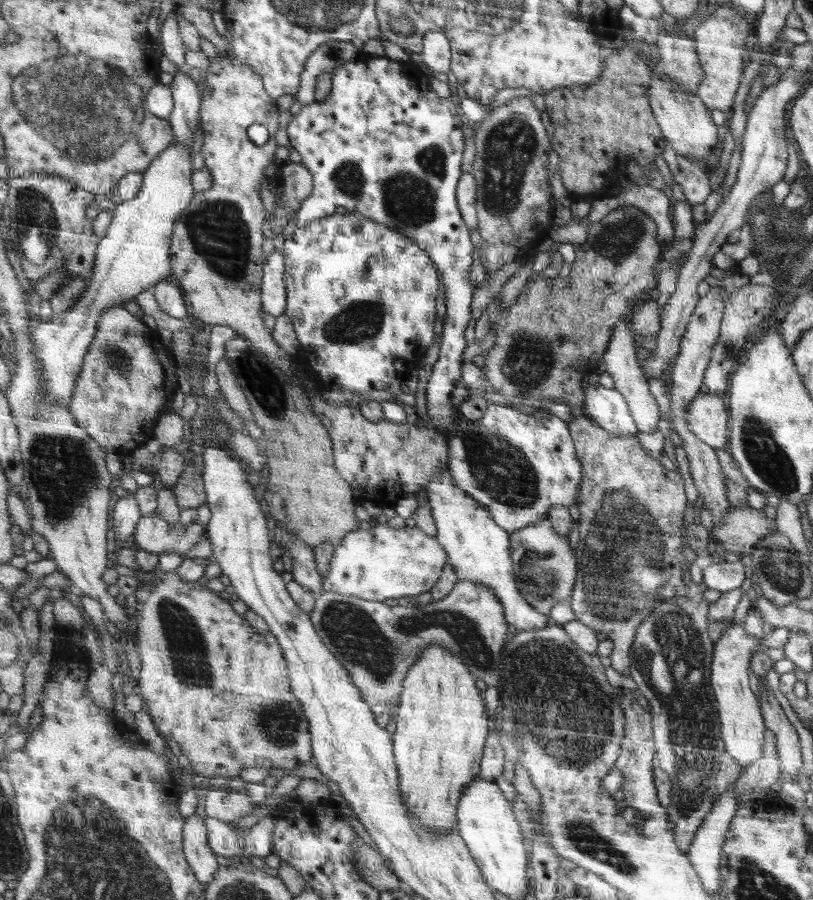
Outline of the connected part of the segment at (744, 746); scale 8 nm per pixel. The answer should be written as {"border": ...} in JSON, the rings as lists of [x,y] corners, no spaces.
{"border":[[[732,621],[714,644],[712,662],[712,687],[716,694],[721,720],[721,735],[727,752],[740,767],[745,769],[756,763],[764,755],[766,728],[758,708],[758,700],[748,684],[748,662],[761,642],[746,632],[744,623]]]}

